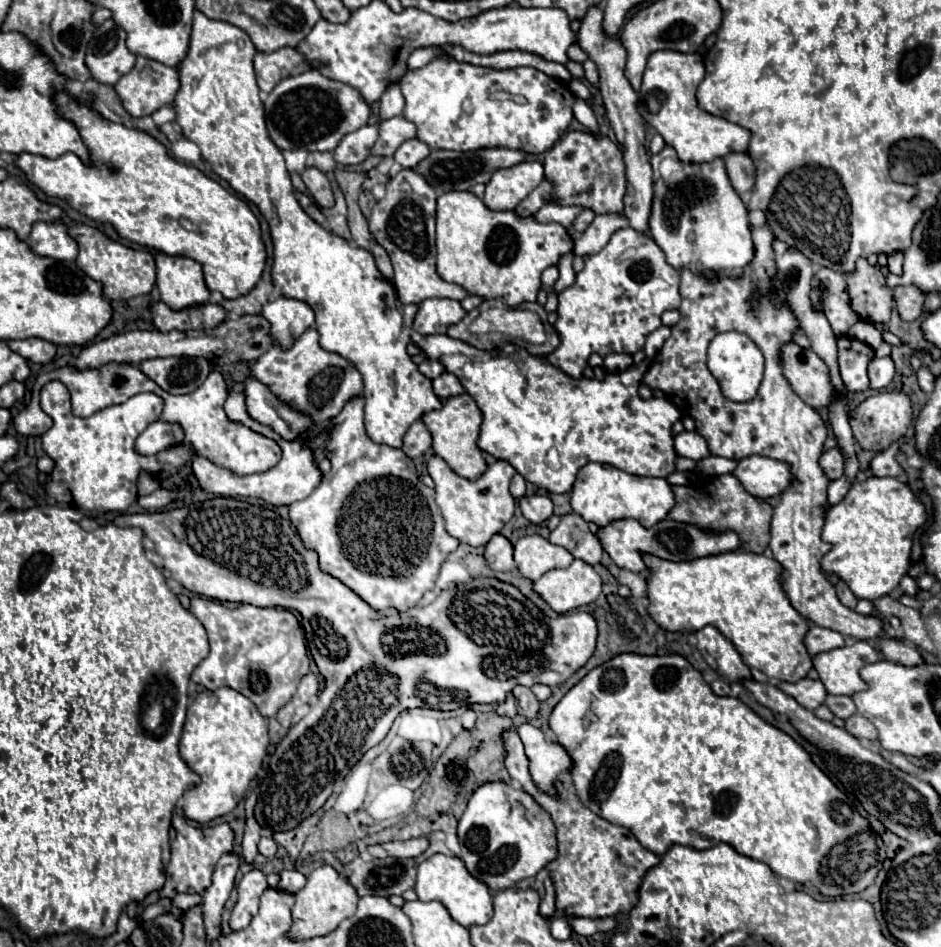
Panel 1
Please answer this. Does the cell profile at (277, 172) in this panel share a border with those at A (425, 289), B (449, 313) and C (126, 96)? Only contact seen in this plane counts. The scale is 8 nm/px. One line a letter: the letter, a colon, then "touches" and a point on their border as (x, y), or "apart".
A: touches (399, 299)
B: touches (413, 319)
C: touches (179, 84)

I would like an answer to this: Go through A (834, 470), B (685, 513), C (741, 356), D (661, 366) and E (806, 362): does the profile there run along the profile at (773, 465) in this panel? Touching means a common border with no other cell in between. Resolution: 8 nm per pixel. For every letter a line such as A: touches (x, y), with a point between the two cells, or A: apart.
A: apart
B: touches (747, 491)
C: apart
D: touches (778, 460)
E: apart

